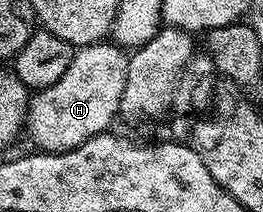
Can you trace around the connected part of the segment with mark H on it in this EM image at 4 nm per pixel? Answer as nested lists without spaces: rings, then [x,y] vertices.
[[[113,41],[94,42],[75,49],[68,72],[48,88],[37,91],[26,107],[25,133],[39,151],[62,154],[65,150],[84,144],[89,138],[105,134],[120,114],[120,100],[124,96],[124,80],[128,80],[127,51]]]

